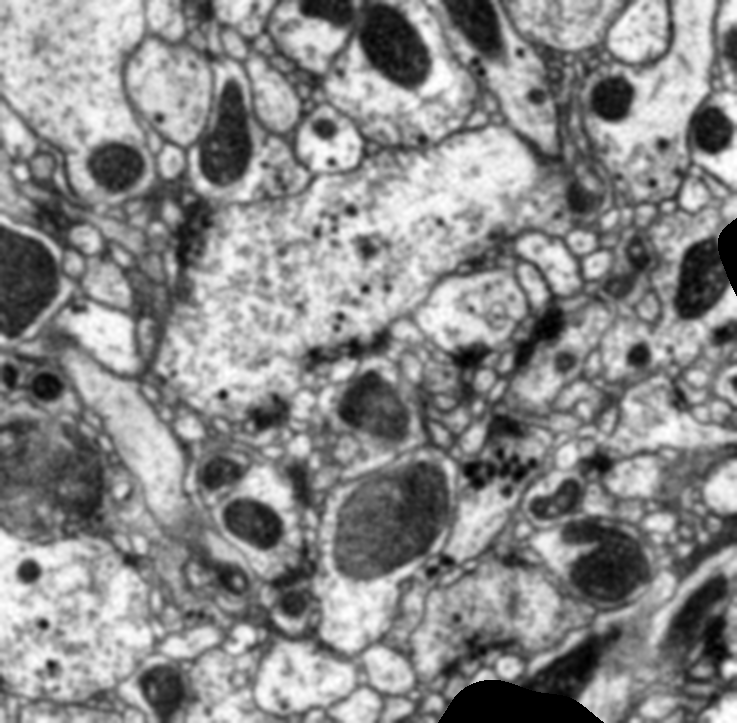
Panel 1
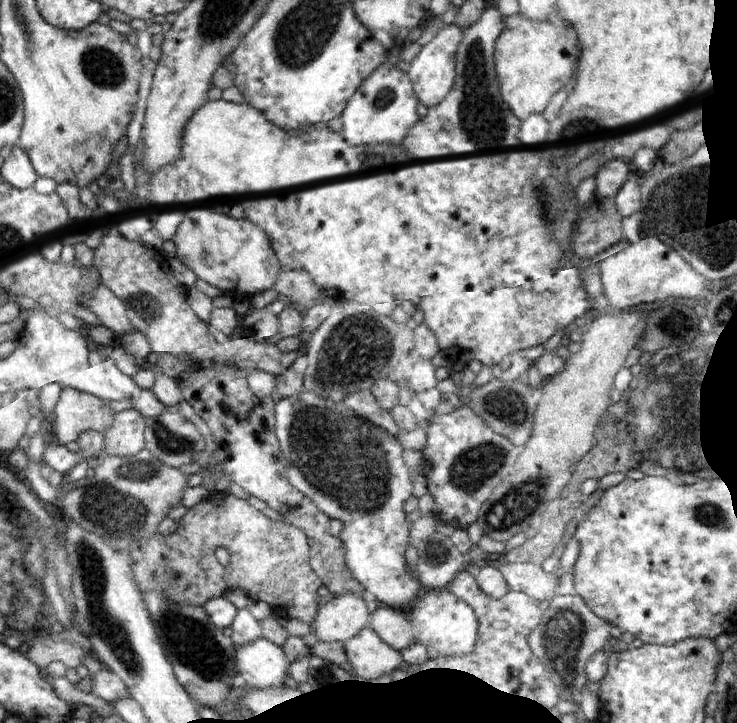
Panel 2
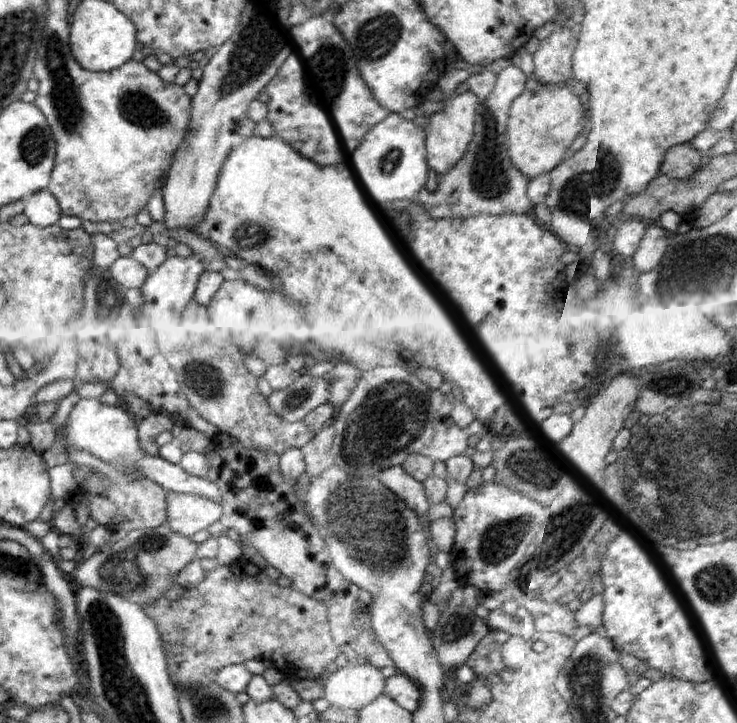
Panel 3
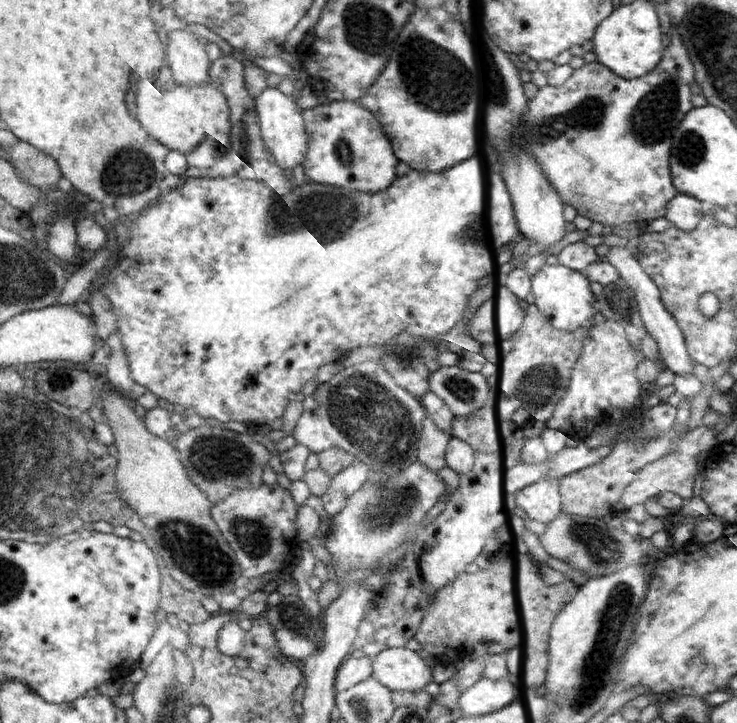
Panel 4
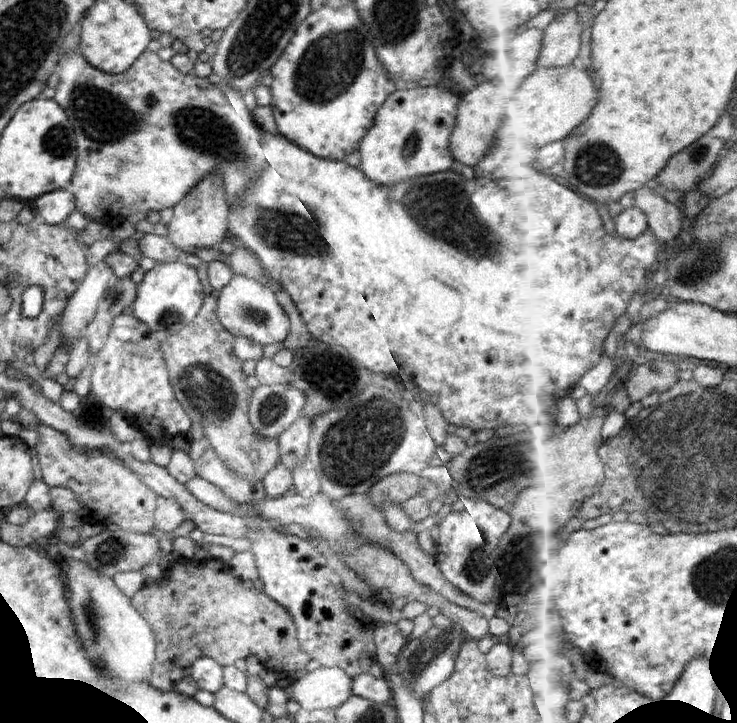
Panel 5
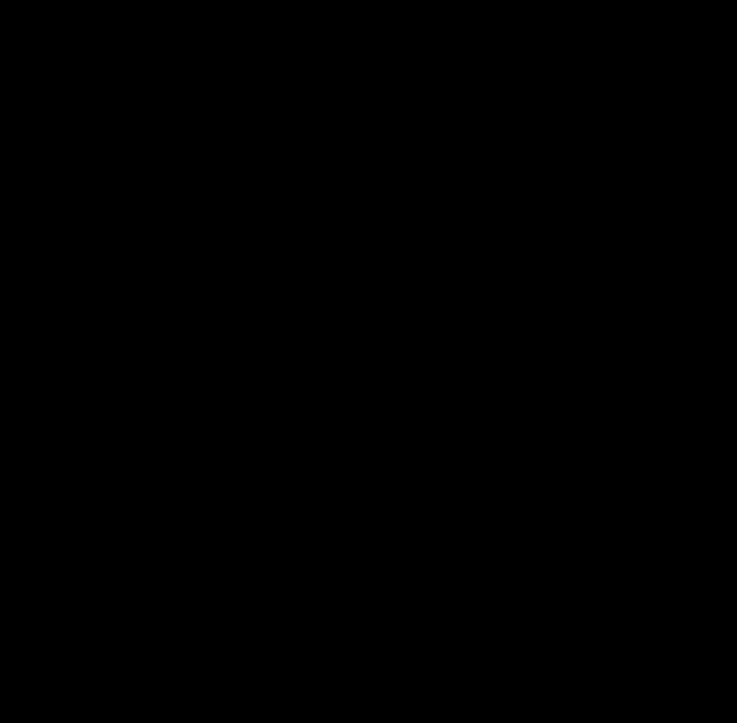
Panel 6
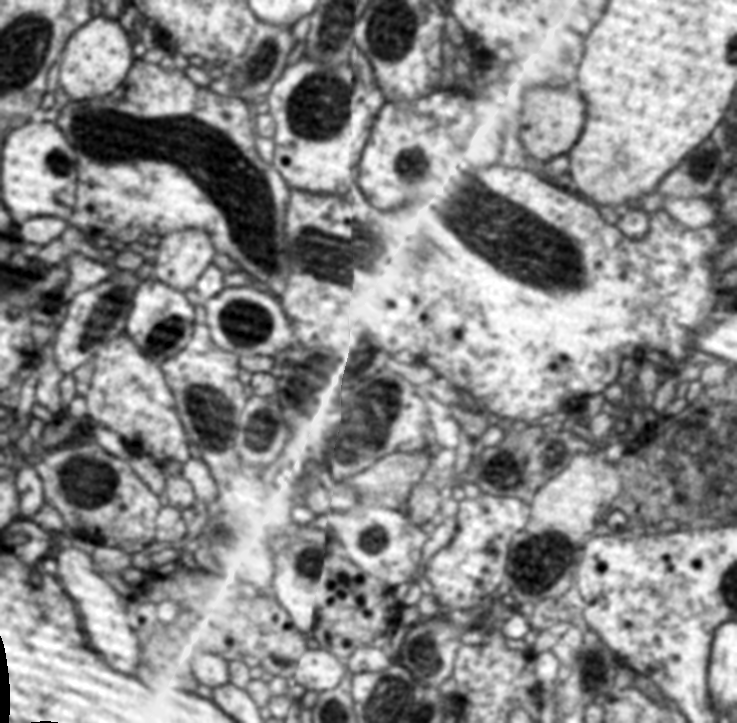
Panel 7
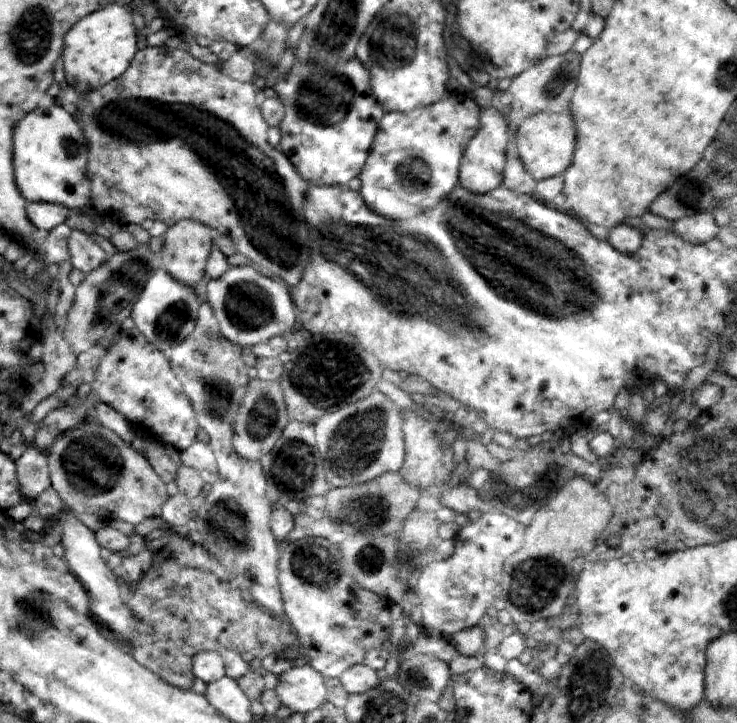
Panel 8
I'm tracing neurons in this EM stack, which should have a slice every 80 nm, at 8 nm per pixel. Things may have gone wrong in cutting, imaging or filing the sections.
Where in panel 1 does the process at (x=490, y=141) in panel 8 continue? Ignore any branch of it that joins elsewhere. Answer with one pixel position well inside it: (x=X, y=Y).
(x=274, y=101)

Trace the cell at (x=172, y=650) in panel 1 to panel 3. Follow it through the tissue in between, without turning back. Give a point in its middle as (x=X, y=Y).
(x=554, y=618)

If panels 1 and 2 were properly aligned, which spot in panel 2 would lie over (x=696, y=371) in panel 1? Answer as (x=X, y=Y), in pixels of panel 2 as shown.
(x=3, y=304)

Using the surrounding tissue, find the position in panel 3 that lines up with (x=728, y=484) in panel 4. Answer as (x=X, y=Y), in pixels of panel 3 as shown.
(x=22, y=485)

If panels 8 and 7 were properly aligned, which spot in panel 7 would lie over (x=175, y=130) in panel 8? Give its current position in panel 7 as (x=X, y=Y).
(x=170, y=147)

